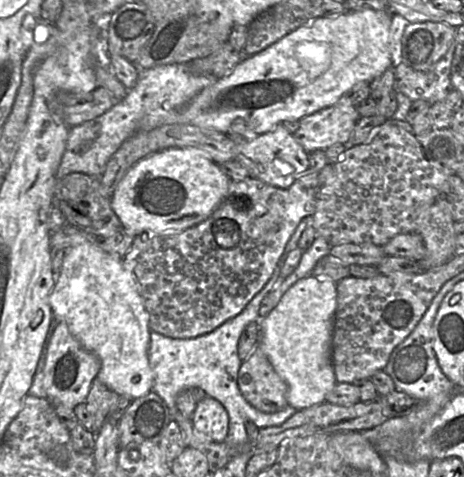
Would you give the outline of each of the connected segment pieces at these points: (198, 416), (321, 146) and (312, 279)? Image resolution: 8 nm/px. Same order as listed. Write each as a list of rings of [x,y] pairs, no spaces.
[[[209,396],[196,403],[191,417],[195,431],[206,440],[222,443],[229,431],[229,417],[223,405]]]
[[[347,94],[341,97],[334,105],[302,118],[299,121],[299,128],[293,136],[307,153],[315,150],[326,150],[335,144],[349,144],[350,137],[359,118],[358,109],[353,104],[350,95]]]
[[[309,275],[304,277],[285,292],[276,307],[265,318],[256,320],[259,326],[258,347],[266,355],[276,373],[287,384],[288,406],[297,411],[324,403],[328,393],[337,384],[332,363],[337,283],[328,276]]]

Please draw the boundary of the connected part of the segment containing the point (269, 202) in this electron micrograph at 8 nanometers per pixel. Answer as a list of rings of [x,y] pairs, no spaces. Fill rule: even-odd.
[[[252,177],[243,181],[230,180],[228,191],[218,208],[203,222],[173,236],[160,236],[153,233],[142,233],[134,237],[130,250],[123,258],[126,269],[131,271],[137,283],[149,314],[149,327],[163,336],[174,339],[195,338],[212,332],[227,320],[241,313],[253,297],[259,293],[271,278],[285,247],[298,224],[306,217],[312,217],[316,210],[316,190],[302,187],[297,180],[287,189],[270,186]]]

